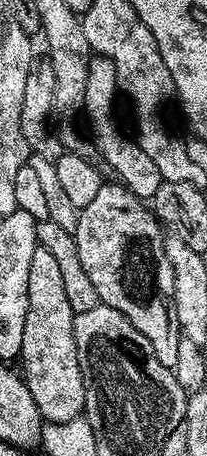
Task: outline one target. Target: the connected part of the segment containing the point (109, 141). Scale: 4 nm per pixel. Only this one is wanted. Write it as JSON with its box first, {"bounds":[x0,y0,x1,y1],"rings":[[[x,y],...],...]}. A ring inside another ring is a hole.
{"bounds":[82,55,165,199],"rings":[[[99,55],[93,56],[86,75],[86,95],[82,102],[84,121],[88,124],[87,136],[96,146],[99,160],[104,160],[116,172],[115,180],[119,184],[129,189],[135,197],[151,199],[154,191],[158,191],[158,187],[165,181],[164,176],[158,171],[158,166],[150,160],[150,155],[142,151],[138,142],[131,136],[124,137],[123,131],[116,126],[116,121],[112,118],[112,100],[115,97],[118,97],[118,86],[114,63]]]}

